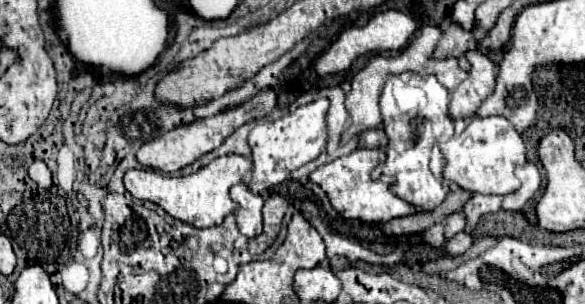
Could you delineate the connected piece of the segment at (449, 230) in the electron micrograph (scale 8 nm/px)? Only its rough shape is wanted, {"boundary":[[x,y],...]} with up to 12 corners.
{"boundary":[[451,213],[445,219],[445,237],[465,229],[465,215]]}

